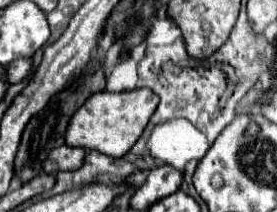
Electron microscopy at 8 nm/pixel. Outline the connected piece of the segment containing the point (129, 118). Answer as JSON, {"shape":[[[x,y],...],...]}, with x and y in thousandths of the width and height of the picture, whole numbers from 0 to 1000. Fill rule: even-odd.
{"shape":[[[491,415],[469,434],[390,434],[390,425],[347,434],[267,528],[260,575],[245,575],[245,613],[231,642],[238,679],[354,708],[368,726],[433,745],[505,651],[563,500],[570,500],[570,462],[534,415]]]}

